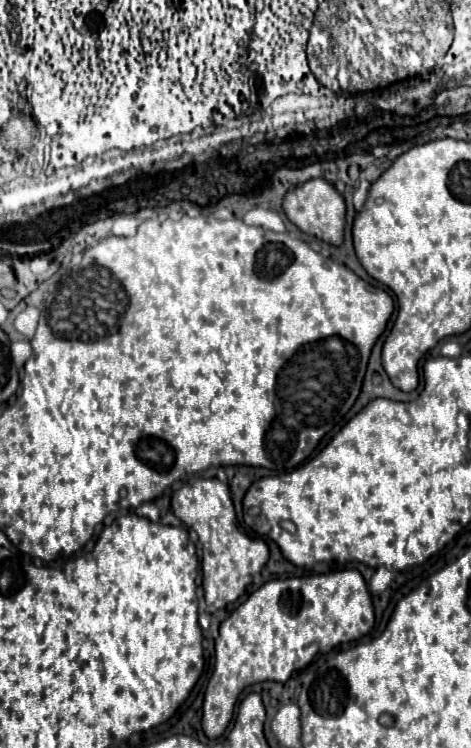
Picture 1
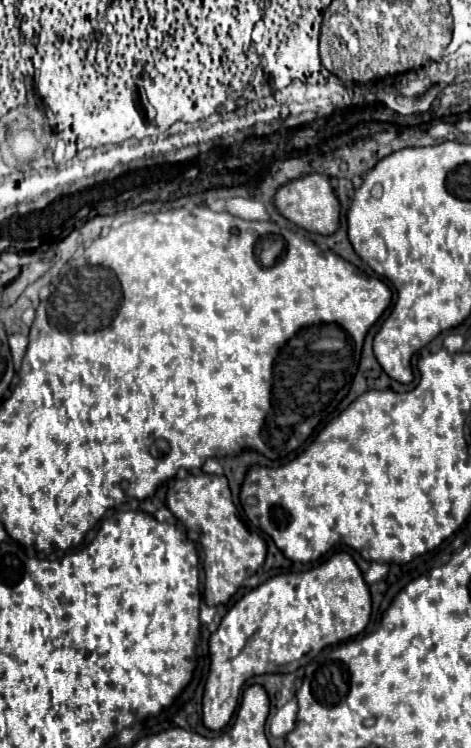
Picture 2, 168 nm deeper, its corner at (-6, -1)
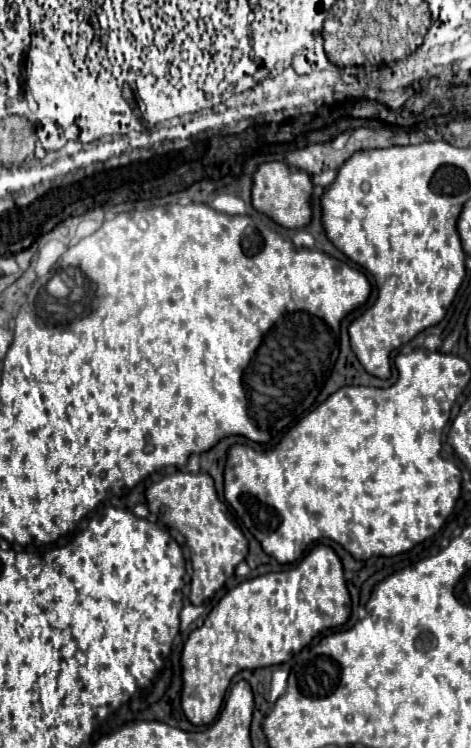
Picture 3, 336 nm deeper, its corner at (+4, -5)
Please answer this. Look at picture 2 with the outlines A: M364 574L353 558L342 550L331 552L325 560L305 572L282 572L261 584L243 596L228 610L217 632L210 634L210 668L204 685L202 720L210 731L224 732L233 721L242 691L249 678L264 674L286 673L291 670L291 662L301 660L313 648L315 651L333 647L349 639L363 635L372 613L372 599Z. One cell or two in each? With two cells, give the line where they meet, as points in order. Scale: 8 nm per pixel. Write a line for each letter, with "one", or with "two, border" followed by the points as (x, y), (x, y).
A: one

